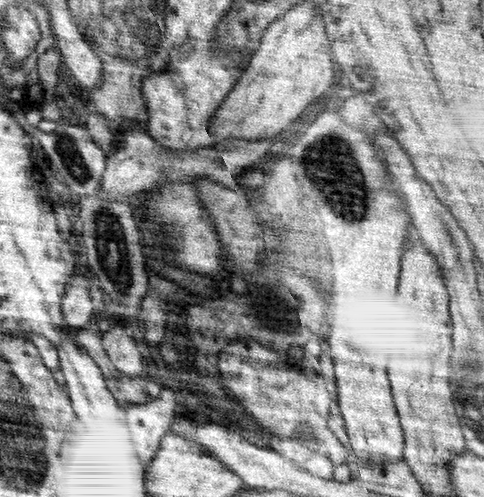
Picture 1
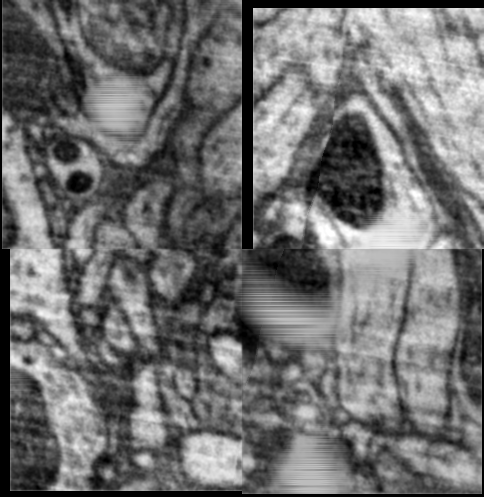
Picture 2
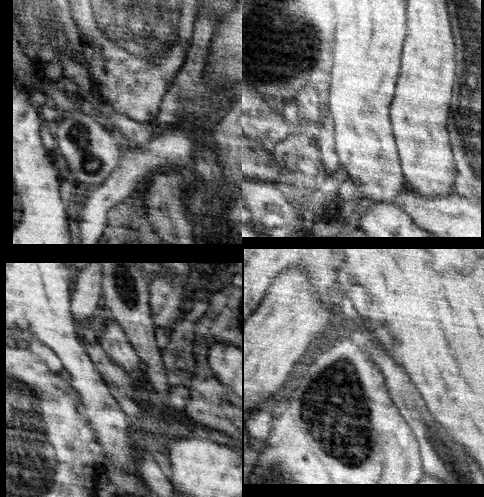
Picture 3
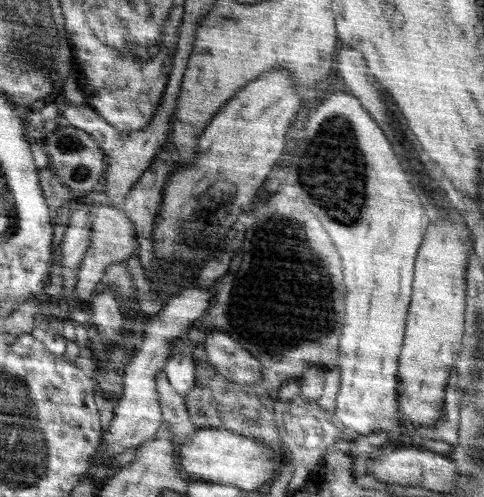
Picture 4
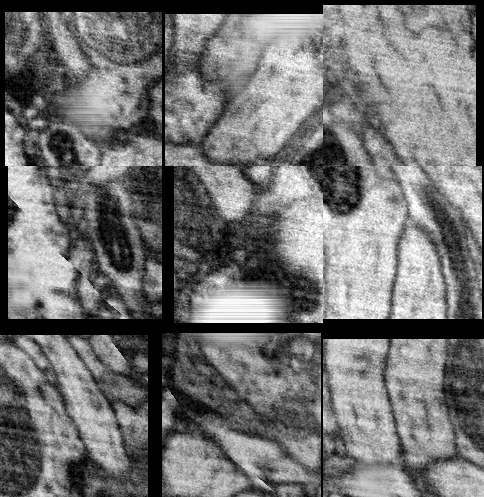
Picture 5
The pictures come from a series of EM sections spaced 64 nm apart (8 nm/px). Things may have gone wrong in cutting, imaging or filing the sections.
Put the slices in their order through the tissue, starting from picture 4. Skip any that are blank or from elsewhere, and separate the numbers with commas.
4, 2, 3, 5, 1

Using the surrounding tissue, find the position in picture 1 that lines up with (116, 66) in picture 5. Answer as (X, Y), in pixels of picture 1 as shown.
(123, 69)

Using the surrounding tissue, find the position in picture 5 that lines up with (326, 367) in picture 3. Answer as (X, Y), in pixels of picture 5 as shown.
(320, 139)

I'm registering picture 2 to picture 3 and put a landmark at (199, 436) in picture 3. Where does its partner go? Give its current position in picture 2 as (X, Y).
(201, 426)

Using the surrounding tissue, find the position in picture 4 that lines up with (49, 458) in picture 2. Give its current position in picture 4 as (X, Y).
(42, 454)

